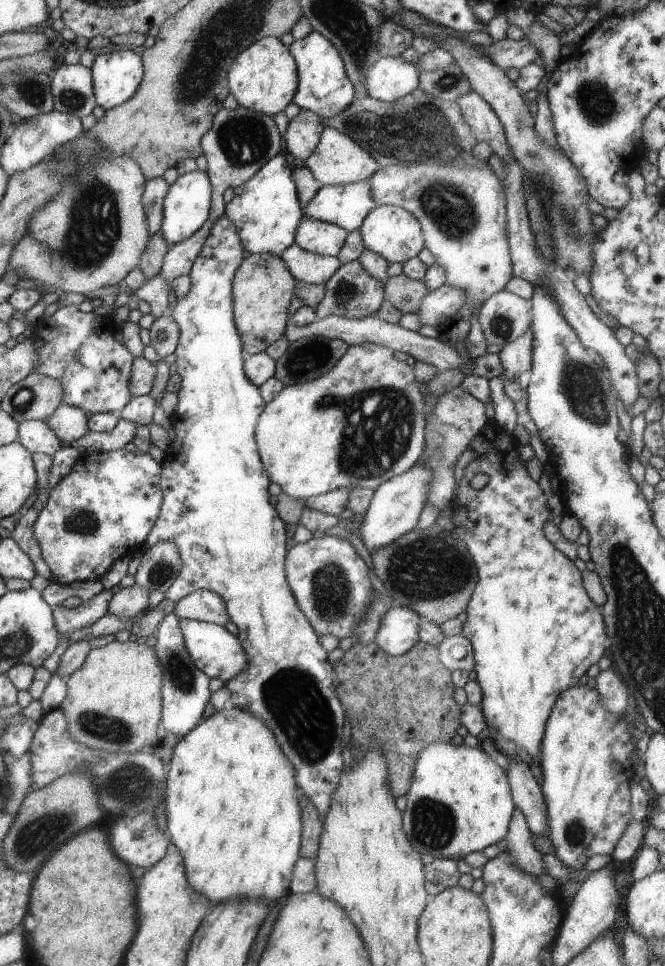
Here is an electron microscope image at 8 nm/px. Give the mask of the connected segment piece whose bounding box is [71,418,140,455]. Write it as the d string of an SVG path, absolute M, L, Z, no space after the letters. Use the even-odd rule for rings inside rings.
M120 418L111 431L99 433L89 430L82 438L72 442L71 446L85 455L122 449L133 440L139 426L138 423Z

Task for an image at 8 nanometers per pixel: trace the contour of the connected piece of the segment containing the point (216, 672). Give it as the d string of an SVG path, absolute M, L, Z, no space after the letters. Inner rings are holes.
M182 619L180 628L196 668L199 668L207 677L220 678L226 684L231 678L248 668L248 655L243 649L241 639L232 635L226 627L194 619Z

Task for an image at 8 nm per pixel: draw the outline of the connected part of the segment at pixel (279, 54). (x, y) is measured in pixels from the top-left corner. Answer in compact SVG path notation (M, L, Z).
M264 37L238 53L227 74L228 86L240 106L274 117L292 103L294 95L297 94L297 70L297 62L294 60L289 46L284 45L278 37Z

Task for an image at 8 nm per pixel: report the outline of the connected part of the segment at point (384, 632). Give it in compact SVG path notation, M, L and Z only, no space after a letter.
M394 605L381 616L375 641L385 653L400 656L419 641L421 616L411 608Z

